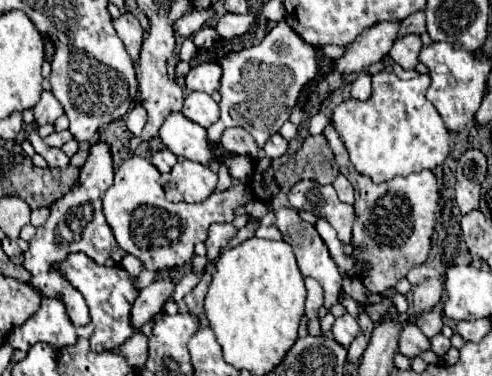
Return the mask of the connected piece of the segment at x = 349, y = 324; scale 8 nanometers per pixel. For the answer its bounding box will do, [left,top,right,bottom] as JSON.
[331,314,361,348]

